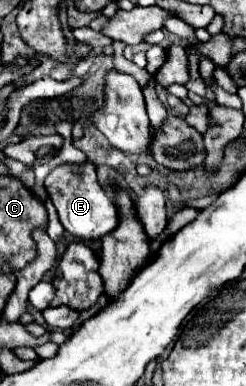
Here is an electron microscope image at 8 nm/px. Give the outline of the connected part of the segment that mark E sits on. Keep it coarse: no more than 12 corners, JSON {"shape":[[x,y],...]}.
{"shape":[[61,164],[45,190],[67,232],[97,240],[119,214],[95,164]]}

